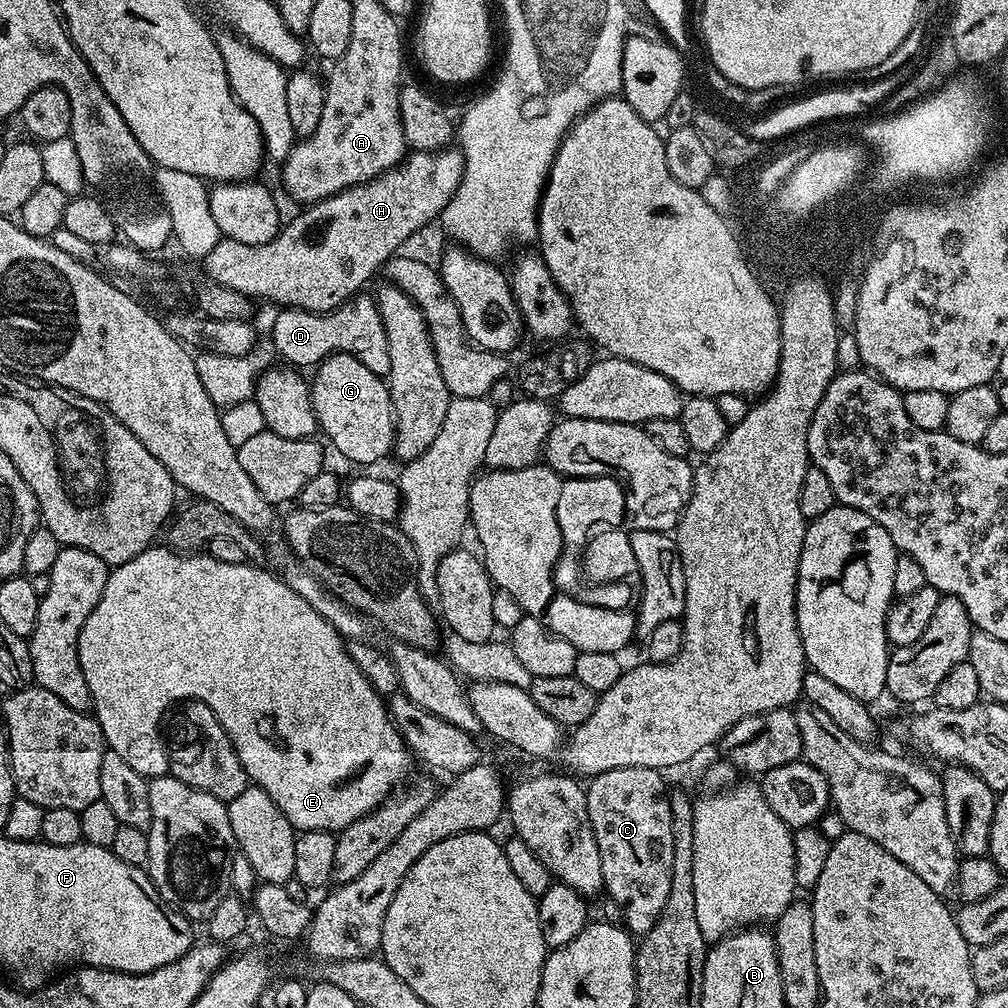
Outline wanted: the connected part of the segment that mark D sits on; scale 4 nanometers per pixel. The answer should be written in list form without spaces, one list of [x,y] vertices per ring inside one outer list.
[[[364,290],[356,293],[330,312],[308,312],[301,308],[279,309],[272,324],[275,350],[285,359],[285,363],[296,368],[315,367],[335,351],[350,352],[372,373],[385,377],[390,371],[389,339],[386,338],[385,324],[375,297],[366,293]]]

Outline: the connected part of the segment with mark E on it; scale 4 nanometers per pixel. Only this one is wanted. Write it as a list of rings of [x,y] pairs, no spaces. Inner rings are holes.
[[[153,546],[147,548],[138,558],[130,558],[130,562],[115,565],[109,571],[106,590],[102,590],[102,598],[98,598],[98,606],[86,618],[86,622],[80,631],[78,638],[78,654],[82,674],[86,674],[86,686],[90,686],[92,695],[92,712],[104,735],[105,745],[111,751],[122,754],[138,774],[147,777],[150,770],[156,764],[156,752],[152,747],[156,744],[156,731],[161,731],[162,721],[166,713],[173,707],[174,702],[185,700],[201,700],[218,718],[218,722],[226,730],[234,750],[238,754],[238,762],[246,770],[251,783],[255,787],[266,790],[270,798],[274,798],[274,806],[286,814],[286,818],[292,827],[300,832],[313,832],[322,830],[339,834],[349,828],[360,818],[379,808],[388,799],[394,786],[411,770],[414,765],[414,757],[404,745],[400,737],[400,731],[396,729],[392,721],[392,713],[388,711],[385,697],[376,692],[371,682],[358,670],[358,666],[350,658],[345,637],[306,598],[302,598],[290,586],[284,583],[279,575],[271,576],[260,568],[251,568],[248,562],[231,564],[230,562],[218,562],[213,556],[207,554],[185,554],[171,547]]]

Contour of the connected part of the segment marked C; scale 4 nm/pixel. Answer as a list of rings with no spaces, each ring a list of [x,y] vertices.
[[[619,768],[591,777],[586,784],[588,813],[598,842],[598,854],[602,858],[604,892],[612,896],[624,911],[623,927],[632,934],[651,930],[658,922],[670,893],[671,867],[674,866],[670,788],[664,785],[660,776],[663,775],[655,768]]]

